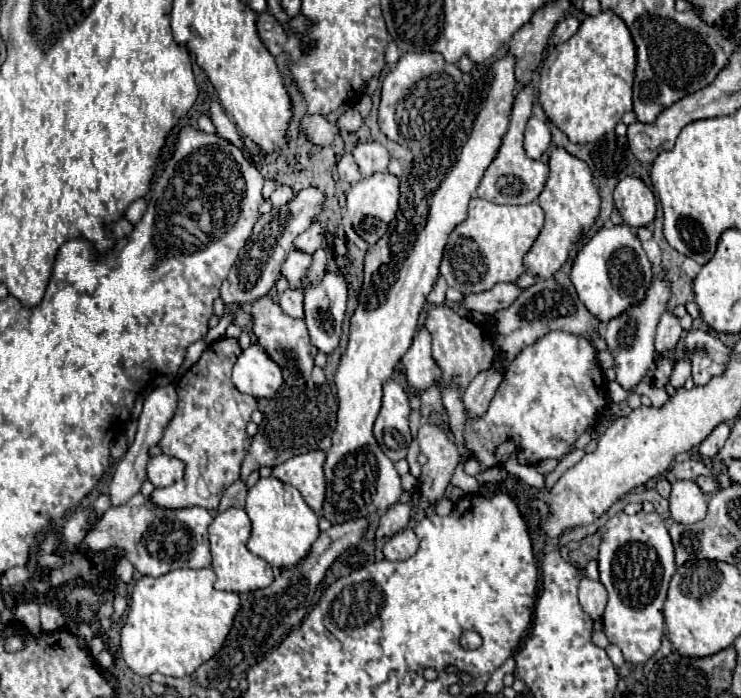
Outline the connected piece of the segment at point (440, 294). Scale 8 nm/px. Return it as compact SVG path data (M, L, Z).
M439 276L439 278L437 278L435 288L433 288L433 290L431 290L431 294L427 296L427 302L429 302L429 304L437 304L437 306L441 306L441 304L445 302L445 290L447 290L445 278L443 278L443 276Z

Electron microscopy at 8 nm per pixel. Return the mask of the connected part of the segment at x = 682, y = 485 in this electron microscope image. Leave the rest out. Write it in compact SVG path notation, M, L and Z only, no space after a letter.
M691 480L675 482L669 496L669 510L675 522L699 522L707 514L707 494L701 492L701 488Z

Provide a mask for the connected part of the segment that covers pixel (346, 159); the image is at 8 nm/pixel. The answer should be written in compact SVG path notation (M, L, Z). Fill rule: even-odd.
M343 154L343 156L339 158L337 170L339 170L341 180L345 180L345 182L357 182L357 180L363 178L361 172L359 172L359 168L357 168L357 162L353 160L351 154Z

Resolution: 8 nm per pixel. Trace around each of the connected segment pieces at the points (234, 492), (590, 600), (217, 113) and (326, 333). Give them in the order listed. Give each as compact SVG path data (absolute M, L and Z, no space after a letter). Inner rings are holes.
M243 480L233 482L229 488L223 490L221 496L221 504L219 504L219 512L225 512L227 508L243 508L245 506L245 494L247 494L247 486Z
M583 578L579 584L579 602L583 606L583 610L593 618L593 620L601 620L605 606L607 606L607 590L599 580L589 580Z
M213 100L213 104L211 104L211 118L213 118L213 124L217 128L217 134L221 138L229 140L235 146L241 146L243 144L241 138L239 138L239 132L235 128L235 124L225 116L225 112L223 112L223 108L221 108L221 104L217 100Z
M327 270L317 284L305 288L305 324L311 334L311 342L325 354L331 354L339 346L345 308L347 308L347 282L341 272Z

